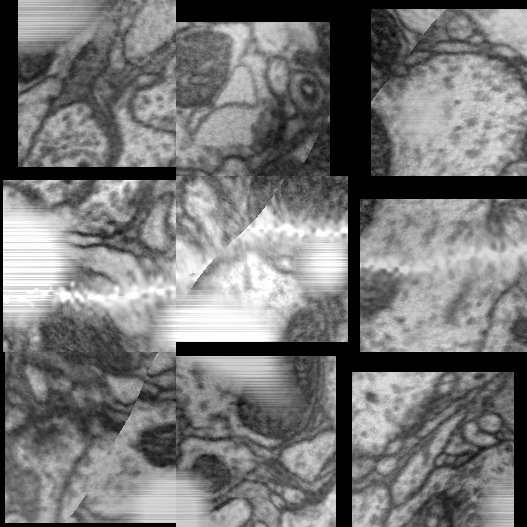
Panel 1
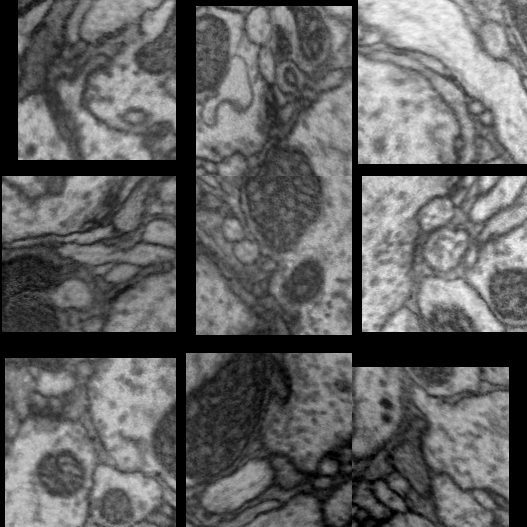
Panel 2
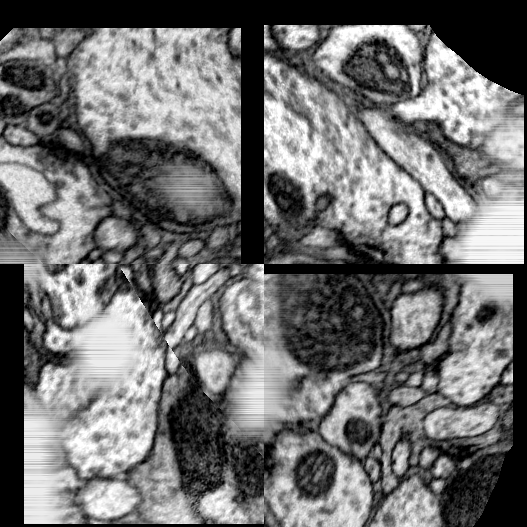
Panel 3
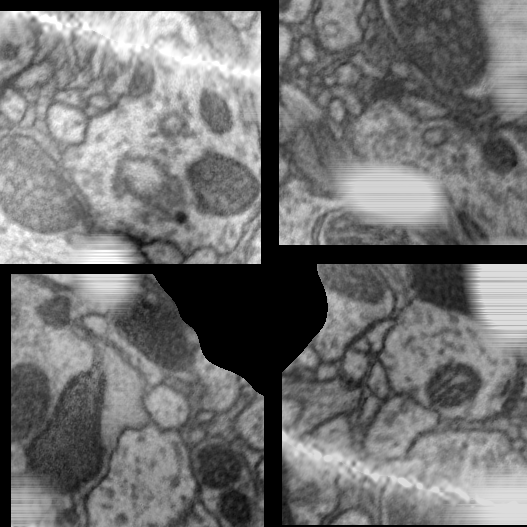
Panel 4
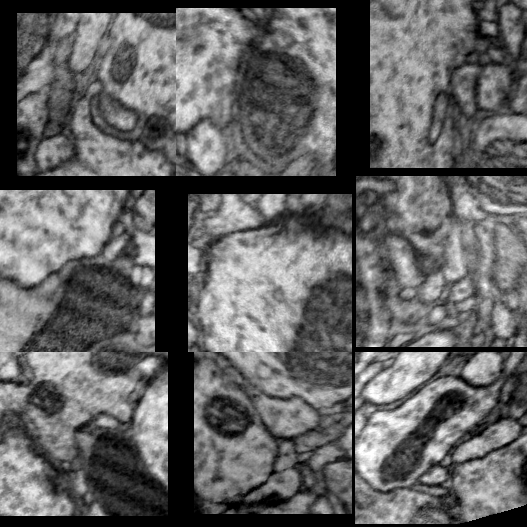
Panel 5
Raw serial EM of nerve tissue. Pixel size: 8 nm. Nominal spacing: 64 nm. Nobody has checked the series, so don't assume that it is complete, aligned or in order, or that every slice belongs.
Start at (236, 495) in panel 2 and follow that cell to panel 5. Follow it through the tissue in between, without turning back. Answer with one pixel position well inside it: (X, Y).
(420, 359)

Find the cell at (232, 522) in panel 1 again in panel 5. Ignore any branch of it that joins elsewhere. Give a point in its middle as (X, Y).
(285, 483)

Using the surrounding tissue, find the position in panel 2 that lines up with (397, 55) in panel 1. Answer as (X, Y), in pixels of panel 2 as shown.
(323, 52)

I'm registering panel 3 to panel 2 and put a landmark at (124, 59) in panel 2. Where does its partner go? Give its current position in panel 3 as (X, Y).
(51, 281)

